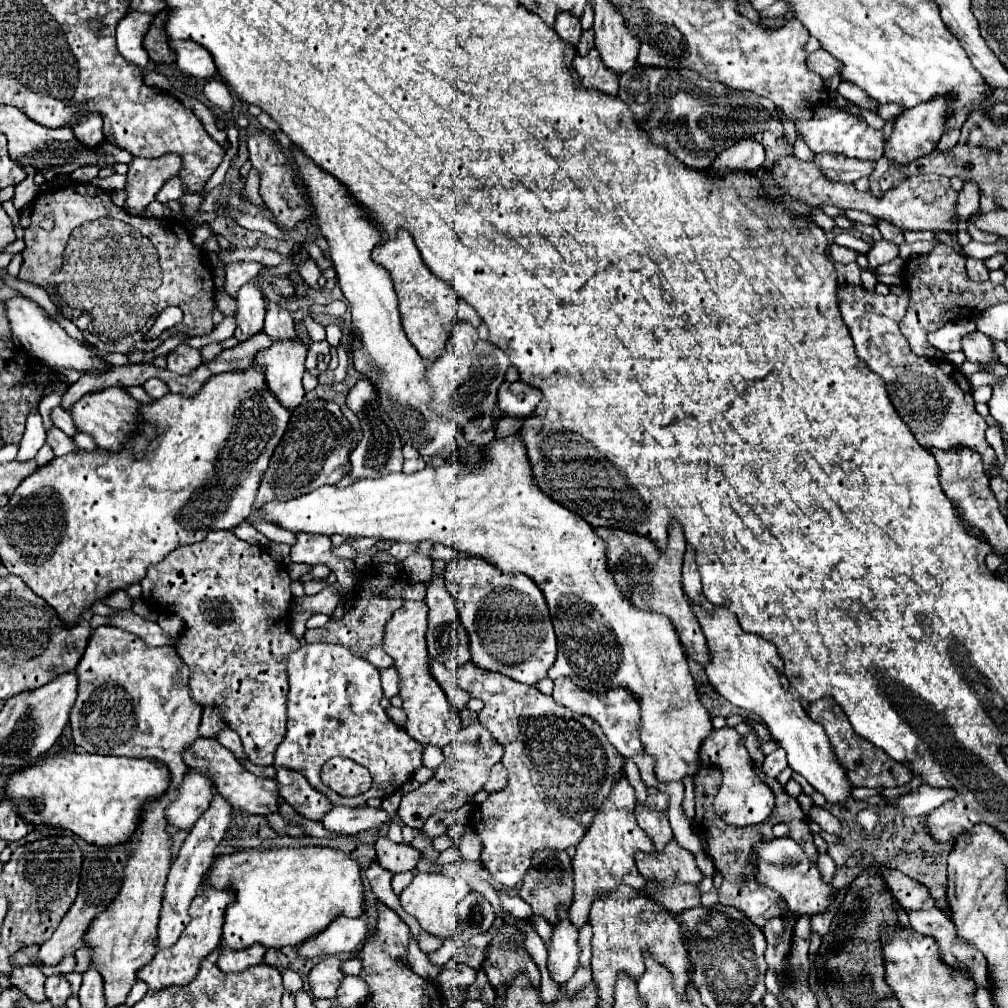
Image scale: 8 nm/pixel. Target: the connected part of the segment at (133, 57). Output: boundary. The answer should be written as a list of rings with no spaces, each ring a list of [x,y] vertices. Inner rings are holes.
[[[128,13],[116,29],[116,43],[118,43],[118,53],[126,59],[132,61],[132,65],[146,69],[150,65],[148,53],[142,47],[142,37],[150,25],[152,17],[144,13]]]

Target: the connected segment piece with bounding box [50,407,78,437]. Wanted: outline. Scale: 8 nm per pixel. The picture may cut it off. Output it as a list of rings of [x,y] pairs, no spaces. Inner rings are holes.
[[[54,407],[54,409],[50,411],[50,417],[52,417],[54,425],[56,425],[58,429],[62,429],[68,437],[72,437],[74,433],[78,433],[76,427],[74,427],[74,423],[72,423],[72,419],[70,419],[70,415],[68,415],[68,411],[64,411],[62,407]]]

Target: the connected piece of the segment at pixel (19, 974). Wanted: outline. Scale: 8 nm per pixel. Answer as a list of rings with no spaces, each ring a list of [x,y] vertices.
[[[12,965],[10,981],[14,987],[22,989],[32,1001],[44,1001],[44,979],[46,975],[36,965]]]

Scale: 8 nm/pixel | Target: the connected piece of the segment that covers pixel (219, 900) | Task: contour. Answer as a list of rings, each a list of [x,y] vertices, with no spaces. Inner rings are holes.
[[[204,883],[204,887],[198,891],[198,895],[190,903],[190,909],[188,909],[190,923],[186,925],[180,939],[168,949],[158,947],[152,961],[148,965],[144,965],[144,969],[140,969],[138,979],[148,983],[150,989],[162,989],[162,987],[170,987],[170,985],[186,985],[186,983],[190,983],[192,977],[196,977],[196,973],[198,973],[200,961],[210,951],[218,949],[220,937],[222,937],[224,911],[234,901],[234,897],[236,895],[234,895],[232,889],[216,889],[216,887],[208,887]]]

